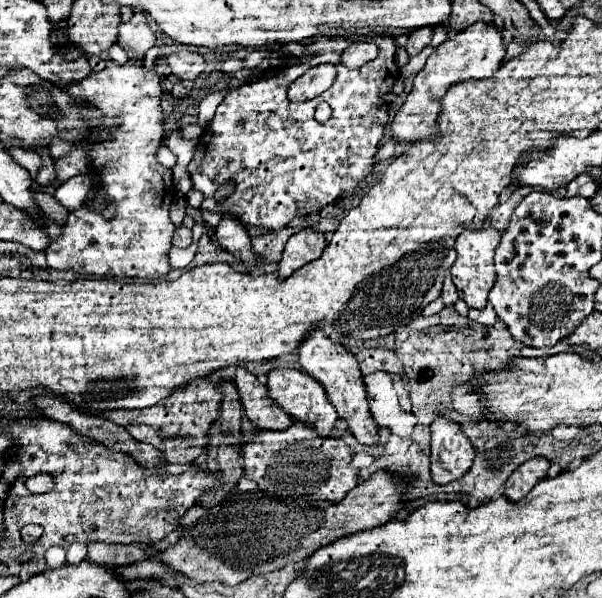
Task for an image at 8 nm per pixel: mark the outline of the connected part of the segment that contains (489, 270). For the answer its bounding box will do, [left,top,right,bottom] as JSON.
[450,227,502,309]

